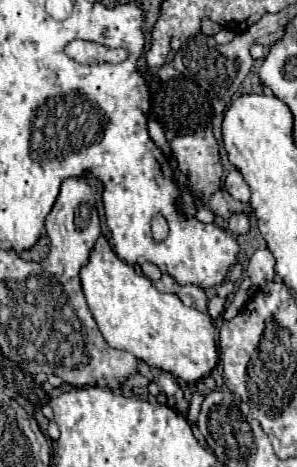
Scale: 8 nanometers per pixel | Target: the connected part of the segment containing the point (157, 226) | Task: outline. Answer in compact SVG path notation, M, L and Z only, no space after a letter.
M155 216L151 221L151 230L156 242L163 241L169 233L167 221L161 216Z

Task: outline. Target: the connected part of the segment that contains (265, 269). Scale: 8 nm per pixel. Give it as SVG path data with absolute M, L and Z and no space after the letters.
M267 248L257 250L257 252L251 256L249 266L247 266L247 276L249 276L249 280L251 280L251 286L253 286L253 288L259 288L261 284L273 280L273 276L275 276L273 268L275 268L275 258L273 258L273 254L271 254Z

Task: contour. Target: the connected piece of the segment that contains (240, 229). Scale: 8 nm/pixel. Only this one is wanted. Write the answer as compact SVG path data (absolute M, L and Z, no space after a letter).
M233 214L229 220L227 220L227 228L231 234L239 236L239 234L245 234L249 230L249 216L247 214Z

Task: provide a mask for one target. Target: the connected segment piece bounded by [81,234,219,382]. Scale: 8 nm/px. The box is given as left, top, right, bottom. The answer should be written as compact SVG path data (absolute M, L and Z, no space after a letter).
M103 234L81 268L81 288L109 346L131 352L137 360L171 372L185 382L197 382L215 368L219 356L211 316L185 306L175 294L159 292L145 274L115 256Z

